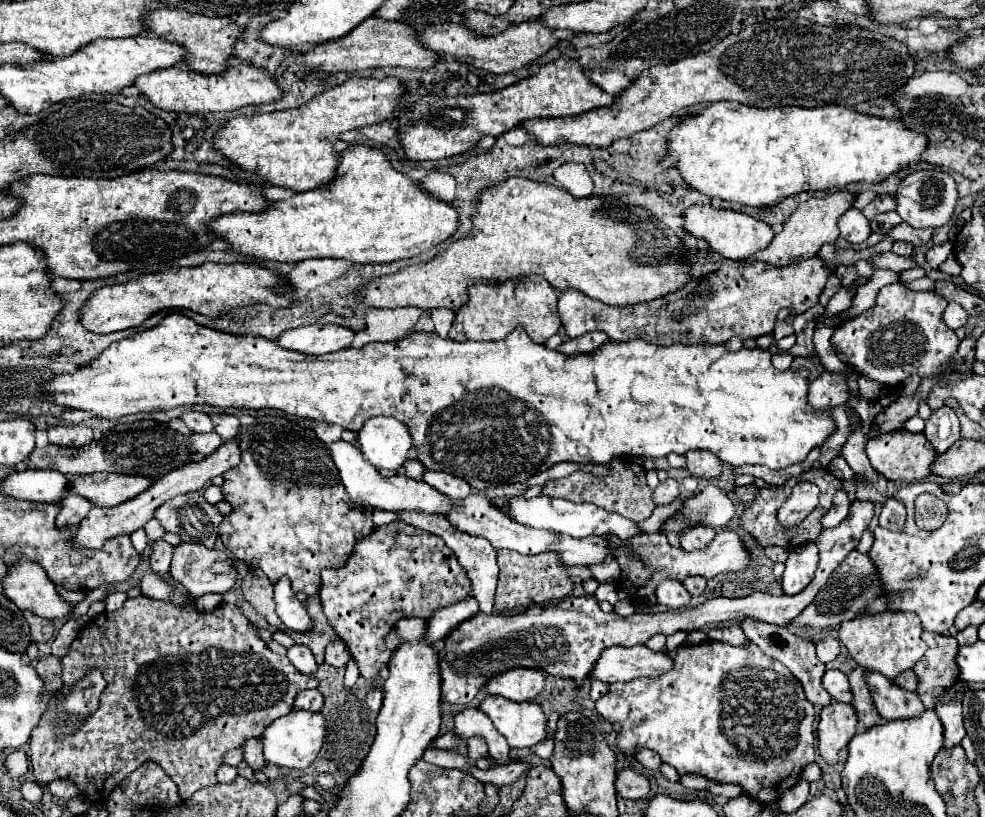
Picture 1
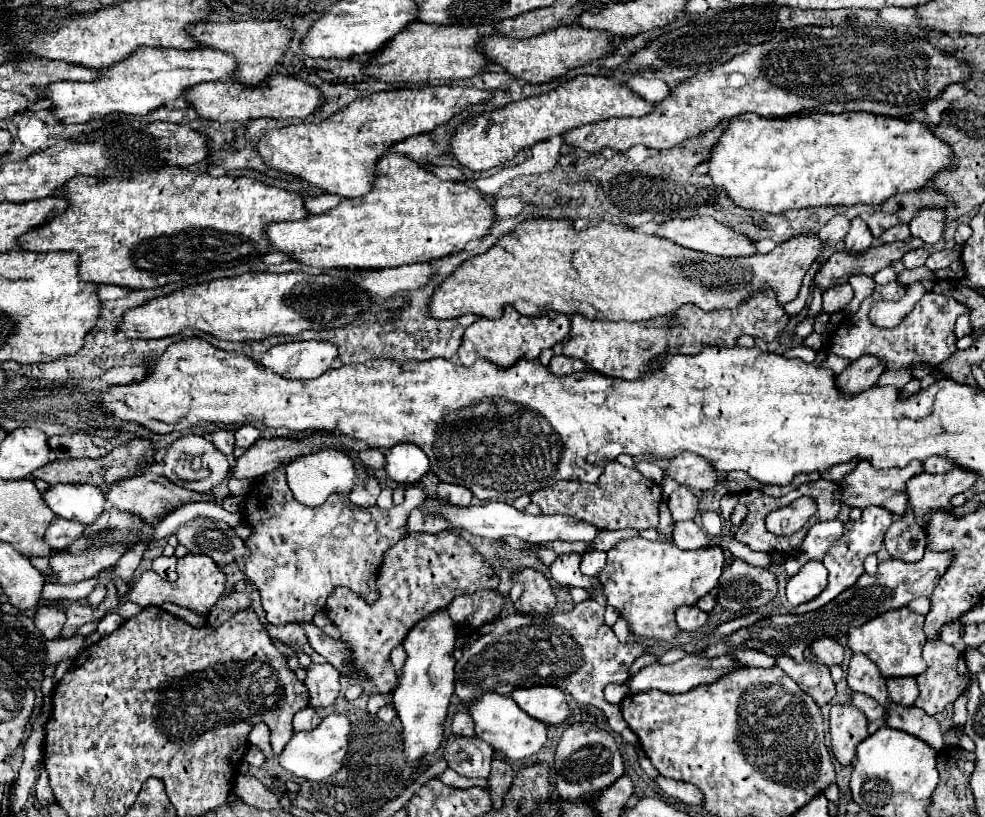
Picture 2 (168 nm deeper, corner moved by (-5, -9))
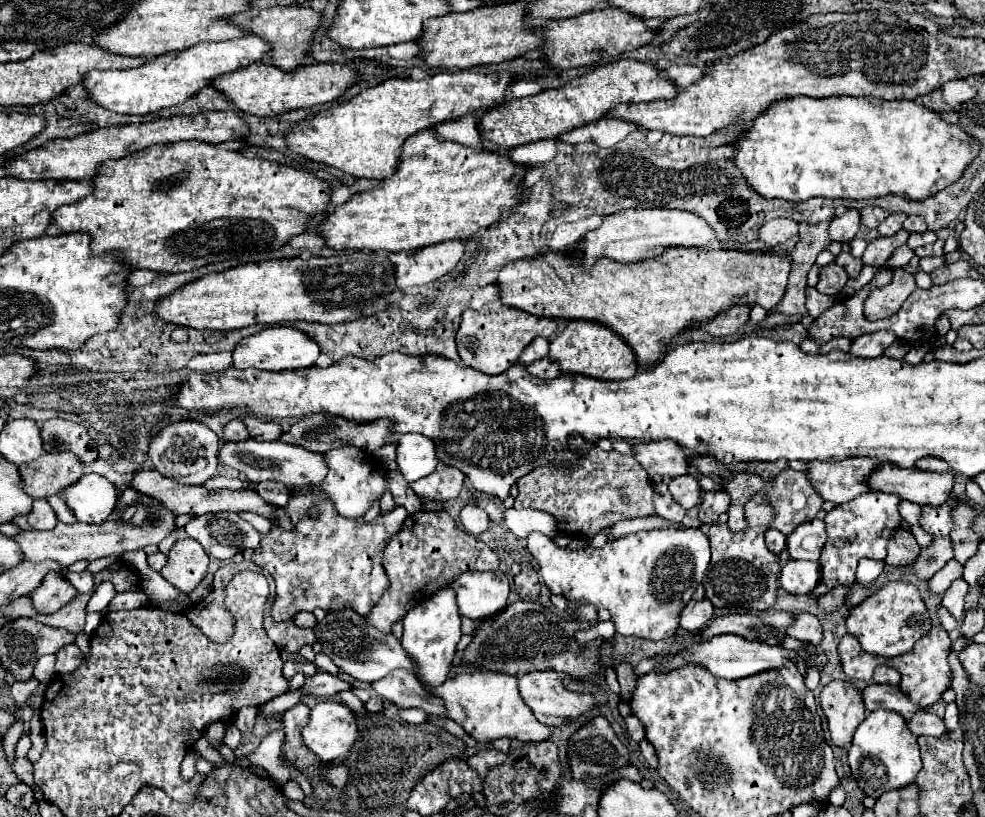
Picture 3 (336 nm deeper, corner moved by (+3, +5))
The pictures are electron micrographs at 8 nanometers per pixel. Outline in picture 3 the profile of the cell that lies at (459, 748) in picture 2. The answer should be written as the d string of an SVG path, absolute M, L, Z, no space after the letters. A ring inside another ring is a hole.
M411 708L411 710L401 710L401 718L405 722L411 722L411 724L421 724L421 722L427 722L427 714L423 710L417 710L417 708Z

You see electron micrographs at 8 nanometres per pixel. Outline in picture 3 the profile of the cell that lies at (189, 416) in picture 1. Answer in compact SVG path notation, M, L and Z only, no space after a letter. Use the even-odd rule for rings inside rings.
M233 418L233 420L229 420L225 424L225 428L223 428L223 440L227 440L227 442L239 442L239 440L245 440L245 438L249 438L249 434L247 434L247 430L245 430L245 426L243 426L243 422L239 418Z

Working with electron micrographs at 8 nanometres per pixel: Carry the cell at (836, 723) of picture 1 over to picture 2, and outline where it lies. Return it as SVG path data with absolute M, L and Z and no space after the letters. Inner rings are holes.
M835 704L831 706L831 748L835 758L849 766L855 758L857 746L869 736L867 718L859 708L851 704Z

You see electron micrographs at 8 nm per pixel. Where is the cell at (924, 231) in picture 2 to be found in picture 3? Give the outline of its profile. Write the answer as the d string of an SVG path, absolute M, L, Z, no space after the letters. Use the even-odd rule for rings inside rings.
M907 216L907 220L903 222L903 228L909 230L909 232L925 232L927 224L919 216Z

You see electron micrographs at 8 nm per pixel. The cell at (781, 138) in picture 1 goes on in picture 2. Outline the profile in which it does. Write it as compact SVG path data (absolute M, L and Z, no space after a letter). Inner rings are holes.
M869 112L847 114L801 114L789 118L761 118L755 114L735 116L713 156L707 162L709 176L723 188L737 206L779 214L793 208L817 206L855 206L855 204L883 204L899 192L915 192L927 186L941 170L955 168L951 146L937 138L923 122L875 116Z

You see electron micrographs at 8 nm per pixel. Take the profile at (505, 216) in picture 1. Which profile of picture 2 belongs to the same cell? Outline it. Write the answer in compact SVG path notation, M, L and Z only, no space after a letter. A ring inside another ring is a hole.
M529 218L525 222L521 222L513 234L509 236L503 236L491 250L487 250L485 254L481 256L475 256L475 258L469 258L467 262L463 262L451 276L447 276L447 280L435 290L433 294L433 300L429 304L429 312L431 316L435 318L459 318L463 314L479 314L483 318L501 318L503 316L503 310L505 306L511 306L515 308L519 314L523 316L543 316L547 312L559 312L559 314L567 314L567 316L573 316L573 314L583 314L591 320L625 320L625 322L647 322L647 320L653 320L653 318L675 318L677 310L685 304L693 304L693 306L699 306L701 310L705 312L711 312L711 310L719 310L719 308L737 308L739 304L743 304L745 300L749 300L755 292L761 292L761 290L773 290L775 296L777 296L777 302L781 306L785 306L787 302L795 300L797 294L799 294L799 288L801 288L801 280L805 276L805 272L809 270L809 266L815 262L815 258L821 254L821 248L823 248L823 242L815 236L815 234L801 234L797 238L791 238L783 244L779 244L773 252L769 254L757 254L757 256L749 256L749 258L723 258L723 256L713 256L713 254L703 254L703 252L695 252L695 250L689 250L689 248L679 248L677 244L671 244L669 240L659 240L659 236L653 236L653 234L639 234L623 224L613 224L613 222L599 222L583 232L575 232L573 228L573 222L571 220L539 220L539 218Z

